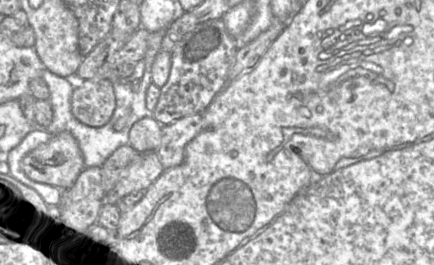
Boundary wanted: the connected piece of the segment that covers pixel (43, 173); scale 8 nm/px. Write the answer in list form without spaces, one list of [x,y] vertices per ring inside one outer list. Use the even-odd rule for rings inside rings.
[[[64,131],[29,152],[22,159],[21,168],[37,183],[68,190],[85,165],[78,142],[71,133]]]

